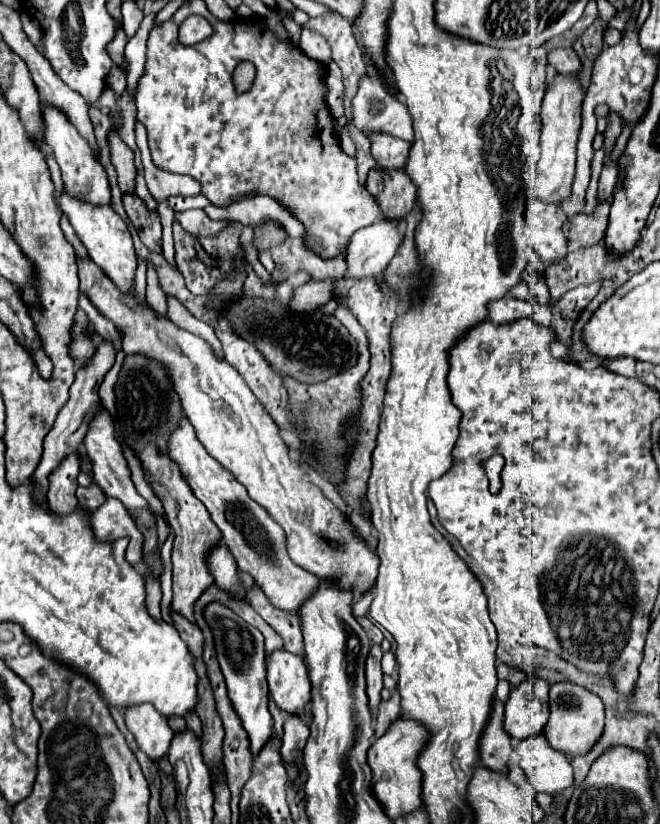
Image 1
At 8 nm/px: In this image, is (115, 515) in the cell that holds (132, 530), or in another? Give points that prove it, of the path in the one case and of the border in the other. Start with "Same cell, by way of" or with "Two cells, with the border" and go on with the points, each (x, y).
Same cell, by way of (125, 523)

